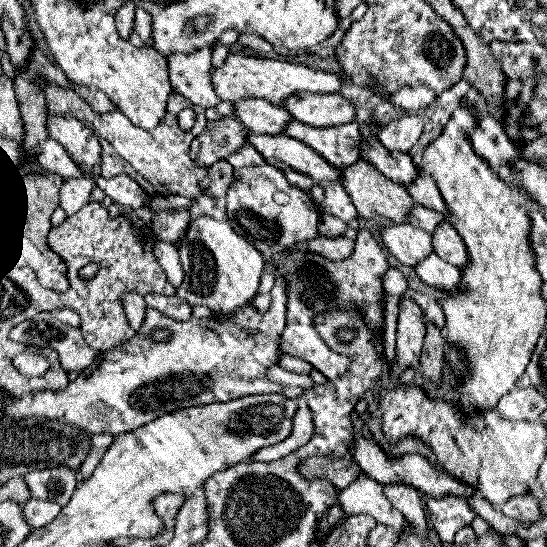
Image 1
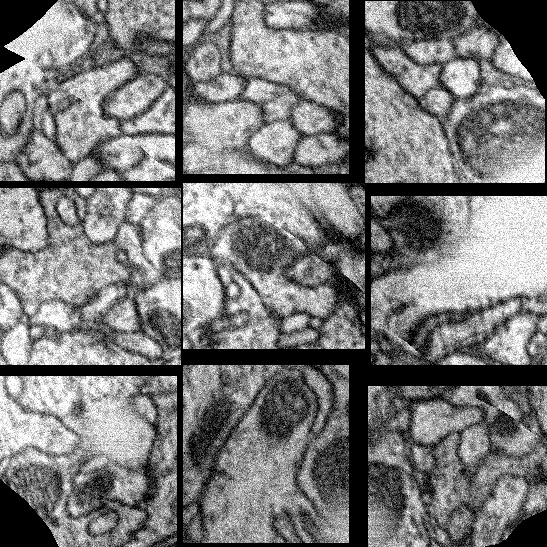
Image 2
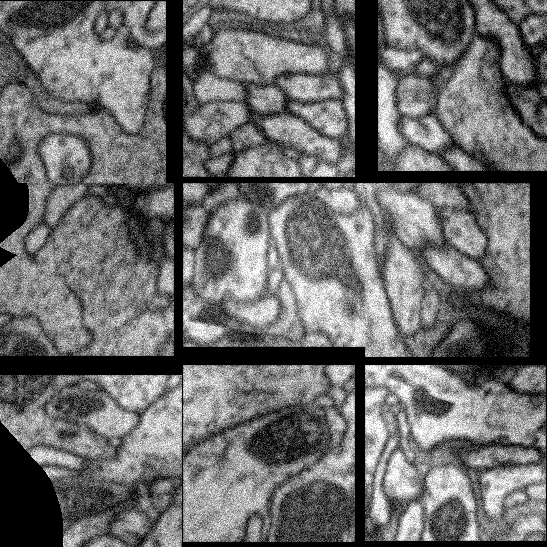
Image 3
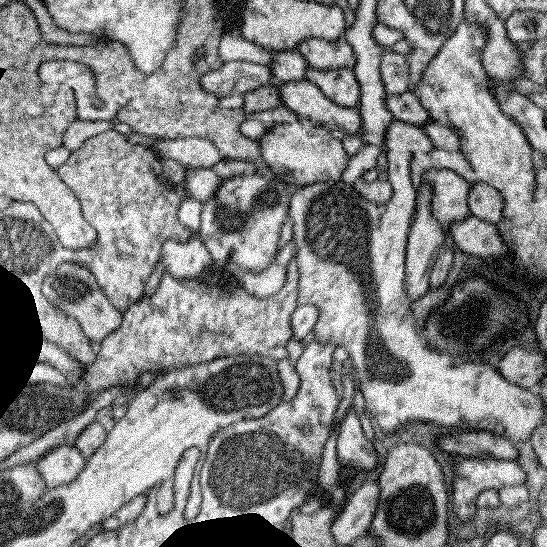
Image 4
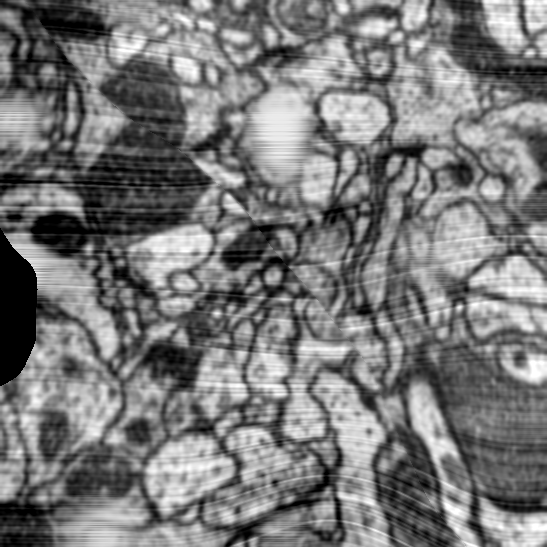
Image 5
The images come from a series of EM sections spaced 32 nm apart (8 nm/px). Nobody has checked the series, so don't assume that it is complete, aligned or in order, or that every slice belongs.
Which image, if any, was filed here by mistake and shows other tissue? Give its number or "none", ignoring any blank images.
5

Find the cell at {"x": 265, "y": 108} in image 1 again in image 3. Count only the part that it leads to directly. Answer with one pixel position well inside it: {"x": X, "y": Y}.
{"x": 264, "y": 100}

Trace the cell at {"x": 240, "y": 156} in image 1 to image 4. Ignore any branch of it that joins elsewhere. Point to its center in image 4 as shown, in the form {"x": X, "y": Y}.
{"x": 268, "y": 98}

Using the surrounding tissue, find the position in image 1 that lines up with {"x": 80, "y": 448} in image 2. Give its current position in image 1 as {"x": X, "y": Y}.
{"x": 65, "y": 296}

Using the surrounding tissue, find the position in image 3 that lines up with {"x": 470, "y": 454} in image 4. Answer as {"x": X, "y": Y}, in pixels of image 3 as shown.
{"x": 499, "y": 464}

